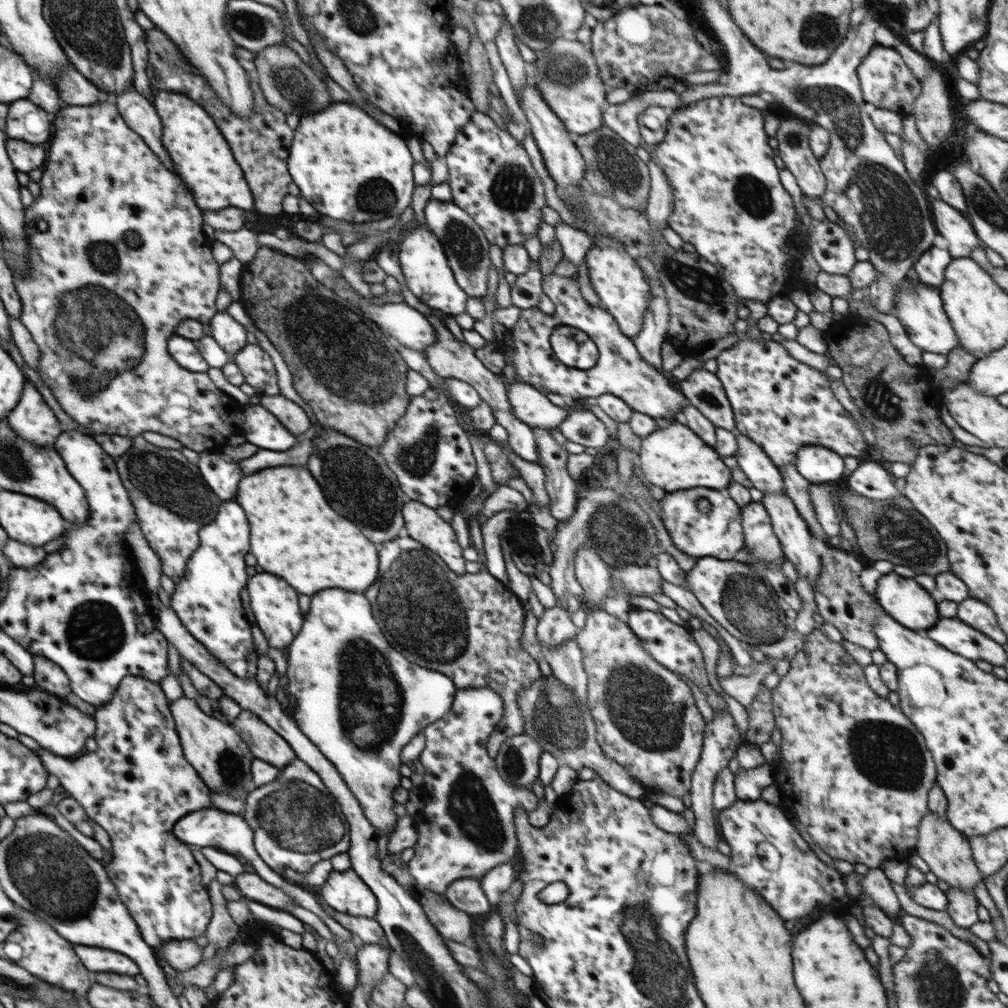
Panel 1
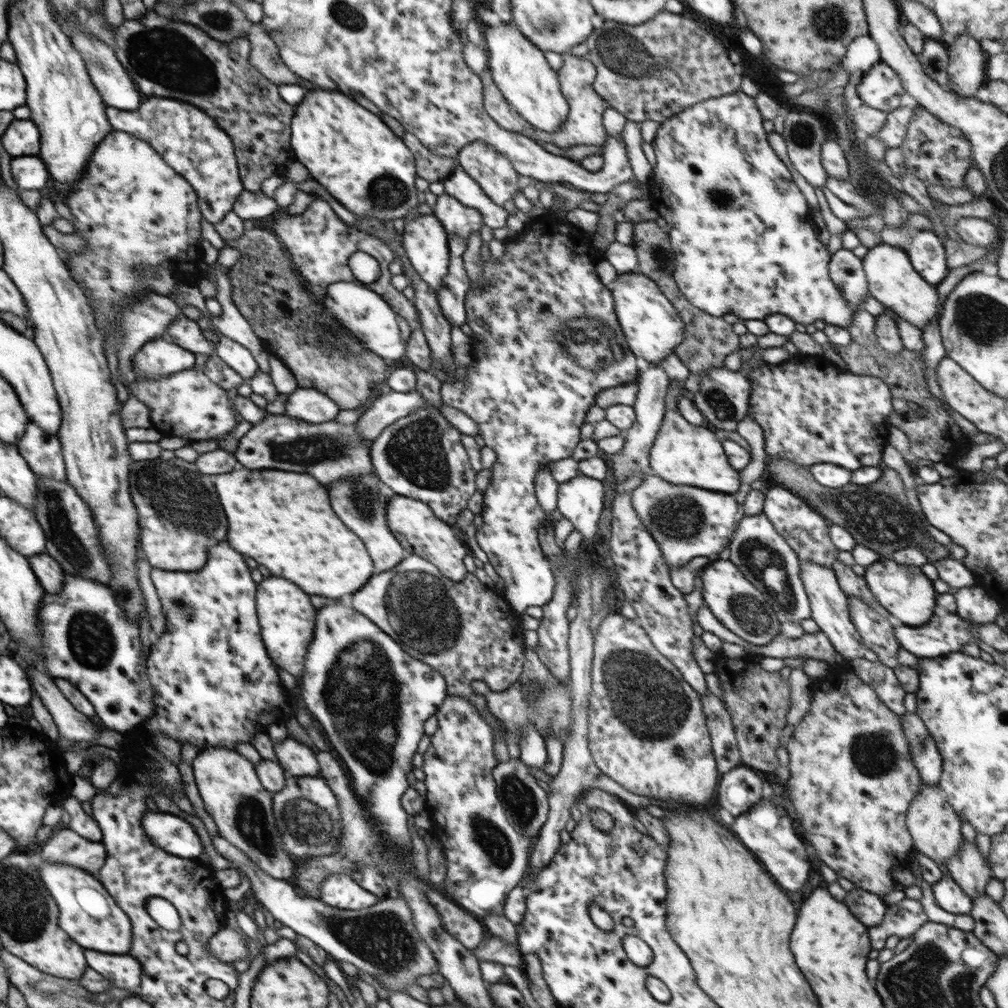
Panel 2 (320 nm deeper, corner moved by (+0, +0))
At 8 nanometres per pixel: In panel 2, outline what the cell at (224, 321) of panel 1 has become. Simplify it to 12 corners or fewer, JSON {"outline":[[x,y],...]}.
{"outline":[[220,335],[215,352],[245,382],[259,371],[252,353]]}

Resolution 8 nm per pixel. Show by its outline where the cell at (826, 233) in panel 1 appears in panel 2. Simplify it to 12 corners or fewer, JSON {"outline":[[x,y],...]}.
{"outline":[[831,254],[829,275],[854,313],[871,296],[862,259]]}

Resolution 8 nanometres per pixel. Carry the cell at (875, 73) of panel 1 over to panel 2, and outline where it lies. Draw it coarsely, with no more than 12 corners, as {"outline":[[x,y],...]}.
{"outline":[[879,62],[862,76],[864,105],[890,114],[906,93],[890,66]]}

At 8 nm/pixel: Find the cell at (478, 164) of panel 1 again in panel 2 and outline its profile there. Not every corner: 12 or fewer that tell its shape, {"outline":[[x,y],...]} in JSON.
{"outline":[[485,141],[458,160],[498,207],[512,200],[519,173]]}

